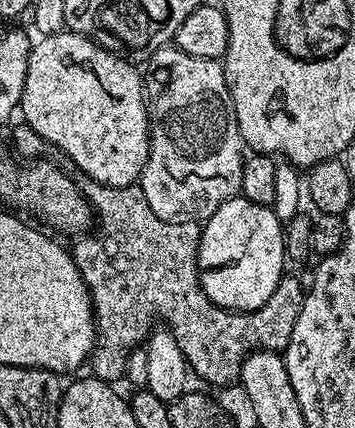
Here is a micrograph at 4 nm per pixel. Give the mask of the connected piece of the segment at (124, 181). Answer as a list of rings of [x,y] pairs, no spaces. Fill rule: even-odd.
[[[69,30],[41,37],[31,47],[28,58],[28,74],[24,78],[21,119],[40,138],[50,144],[51,149],[63,152],[93,183],[129,188],[137,185],[150,157],[150,116],[146,113],[144,76],[133,63],[122,59],[114,52]]]

